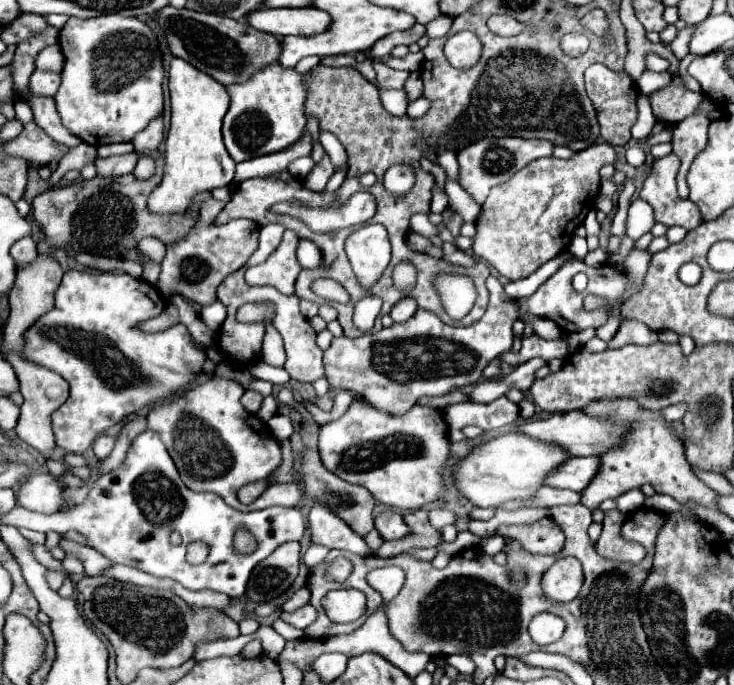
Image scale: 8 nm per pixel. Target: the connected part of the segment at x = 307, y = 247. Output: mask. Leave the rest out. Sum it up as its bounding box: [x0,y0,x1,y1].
[296,240,320,268]

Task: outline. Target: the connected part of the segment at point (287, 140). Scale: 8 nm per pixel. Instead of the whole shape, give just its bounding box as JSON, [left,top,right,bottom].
[222,62,308,162]

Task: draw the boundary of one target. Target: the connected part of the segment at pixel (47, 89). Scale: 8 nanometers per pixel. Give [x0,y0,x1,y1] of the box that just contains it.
[24,70,60,98]

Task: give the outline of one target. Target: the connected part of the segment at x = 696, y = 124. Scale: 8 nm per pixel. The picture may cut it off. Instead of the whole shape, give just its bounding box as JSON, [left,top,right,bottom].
[672,98,714,199]

